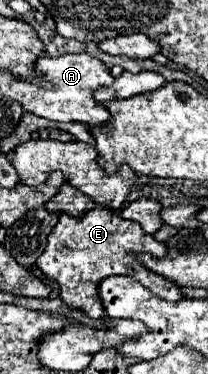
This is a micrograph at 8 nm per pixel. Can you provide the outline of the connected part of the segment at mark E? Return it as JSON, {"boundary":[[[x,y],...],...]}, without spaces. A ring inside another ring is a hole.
{"boundary":[[[97,205],[83,217],[71,217],[67,213],[59,215],[57,225],[47,237],[47,247],[37,259],[37,267],[43,271],[45,279],[57,281],[59,297],[65,305],[85,313],[91,319],[101,319],[105,315],[105,311],[101,309],[101,299],[97,297],[97,285],[109,275],[127,275],[139,279],[143,287],[153,289],[153,293],[165,301],[177,301],[183,297],[179,287],[175,287],[171,281],[165,281],[163,277],[153,275],[153,271],[145,269],[139,261],[135,261],[131,253],[151,253],[163,257],[165,245],[143,233],[139,223],[121,219],[107,207],[103,209],[101,205]]]}

